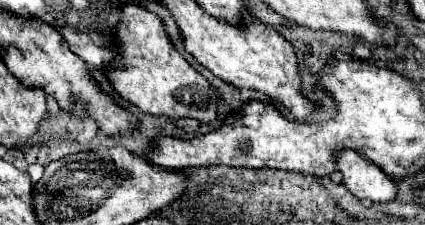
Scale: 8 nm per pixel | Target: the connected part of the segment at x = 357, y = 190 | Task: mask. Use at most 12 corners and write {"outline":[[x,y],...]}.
{"outline":[[352,149],[338,155],[342,183],[358,199],[388,203],[396,183]]}

